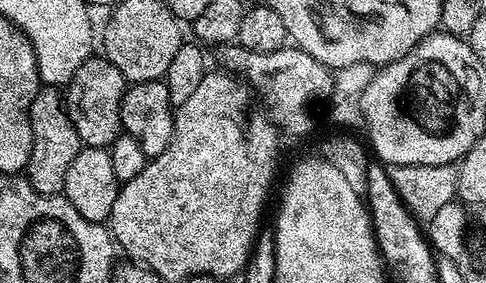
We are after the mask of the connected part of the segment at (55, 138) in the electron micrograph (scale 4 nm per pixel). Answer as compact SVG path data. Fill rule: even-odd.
M41 87L40 92L30 102L28 107L30 118L30 130L32 131L32 149L26 169L26 178L38 194L47 196L59 196L64 191L66 182L66 170L70 170L70 162L78 158L82 147L78 138L78 130L68 117L68 109L64 107L64 97L55 87Z

